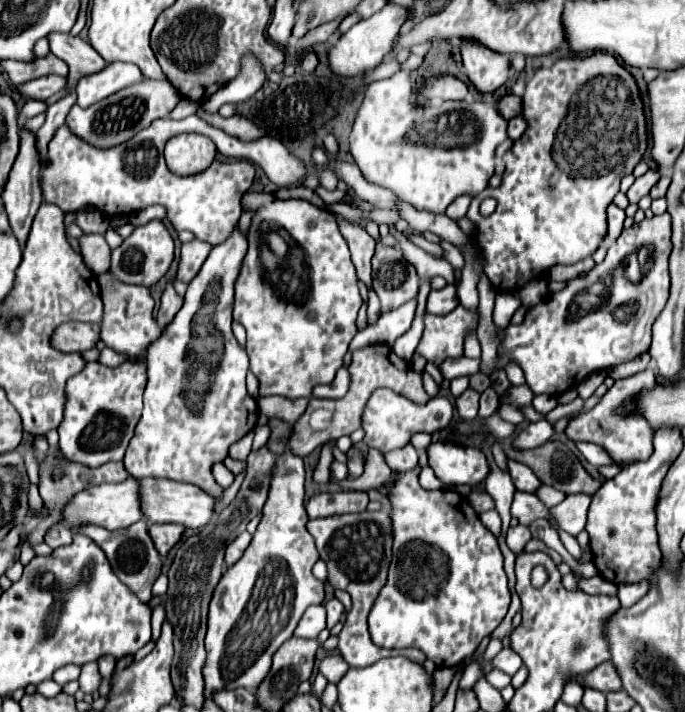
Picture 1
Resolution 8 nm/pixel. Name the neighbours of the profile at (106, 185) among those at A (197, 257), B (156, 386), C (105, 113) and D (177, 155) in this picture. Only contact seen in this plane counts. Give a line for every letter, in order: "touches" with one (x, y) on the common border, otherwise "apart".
A: touches (204, 240)
B: touches (227, 236)
C: touches (88, 142)
D: touches (166, 162)

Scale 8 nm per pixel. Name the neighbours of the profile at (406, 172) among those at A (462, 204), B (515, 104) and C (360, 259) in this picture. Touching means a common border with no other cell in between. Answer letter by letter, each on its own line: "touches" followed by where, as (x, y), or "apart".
A: touches (455, 198)
B: touches (500, 112)
C: apart

